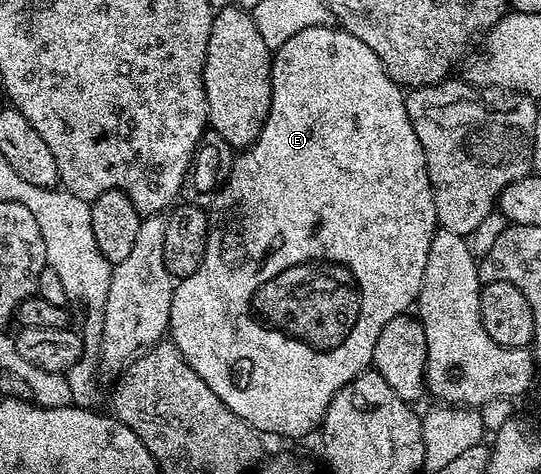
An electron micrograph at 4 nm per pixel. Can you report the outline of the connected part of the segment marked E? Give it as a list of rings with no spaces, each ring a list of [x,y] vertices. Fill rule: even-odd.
[[[330,24],[297,31],[293,39],[285,39],[283,46],[274,50],[271,106],[265,127],[259,138],[232,160],[227,180],[219,186],[211,203],[205,259],[201,259],[201,267],[197,267],[193,275],[182,278],[172,291],[169,339],[179,348],[189,367],[209,383],[213,395],[261,435],[303,437],[314,429],[316,432],[322,426],[323,416],[337,391],[372,368],[374,347],[385,323],[399,313],[408,312],[419,299],[425,259],[429,259],[429,243],[437,222],[425,151],[421,151],[417,131],[413,131],[413,123],[409,123],[404,90],[387,74],[381,59],[377,59],[357,35]]]

